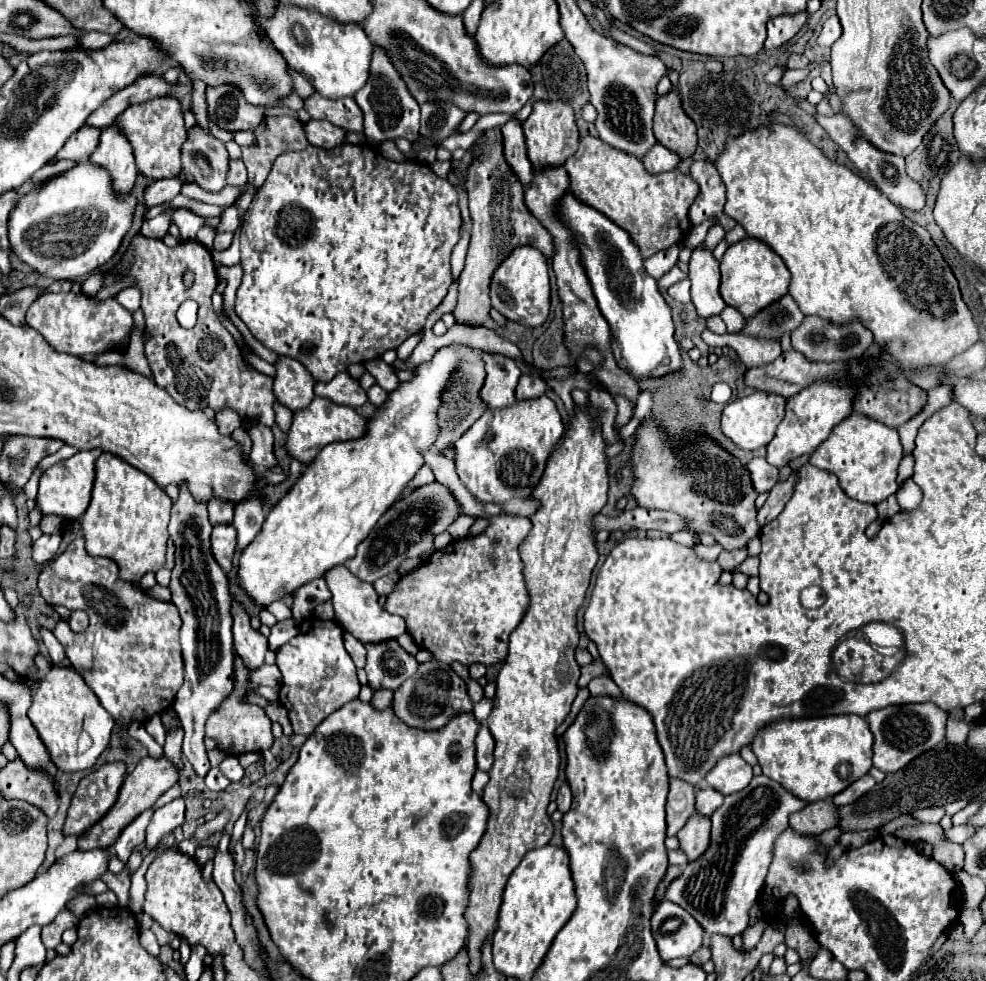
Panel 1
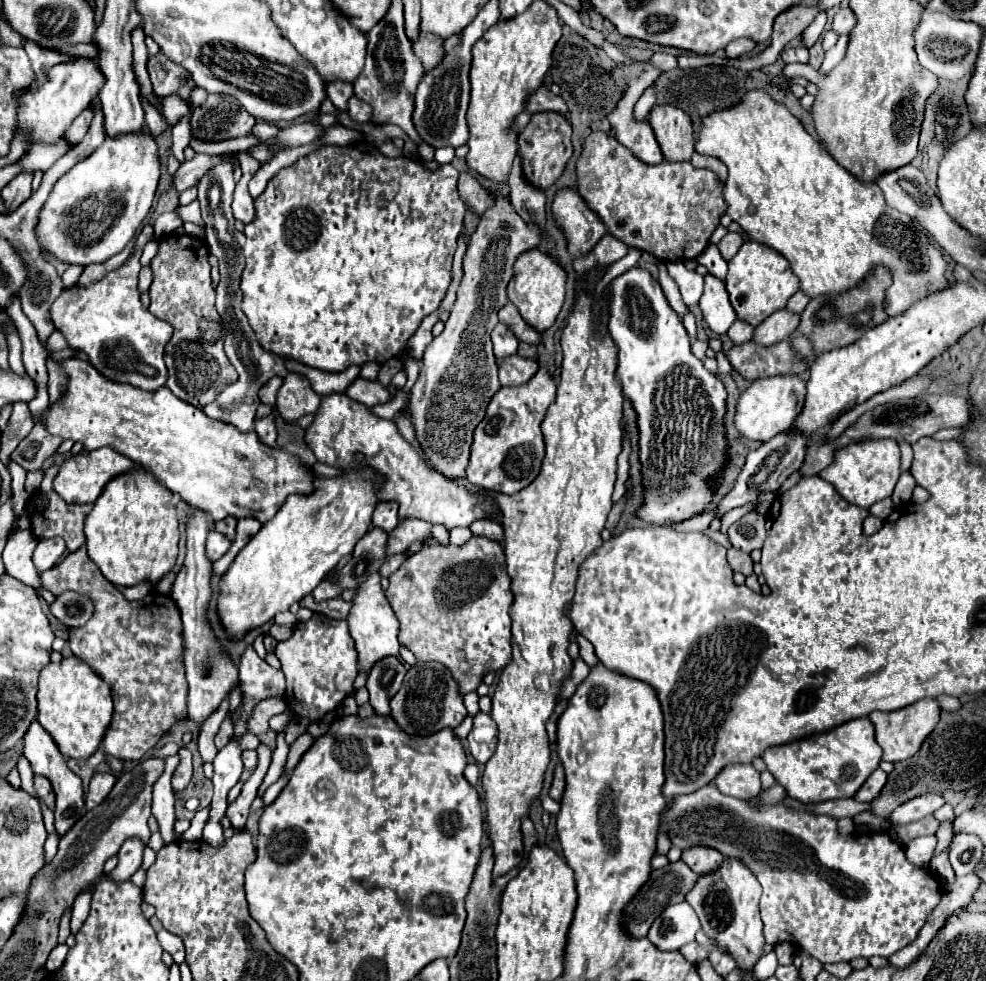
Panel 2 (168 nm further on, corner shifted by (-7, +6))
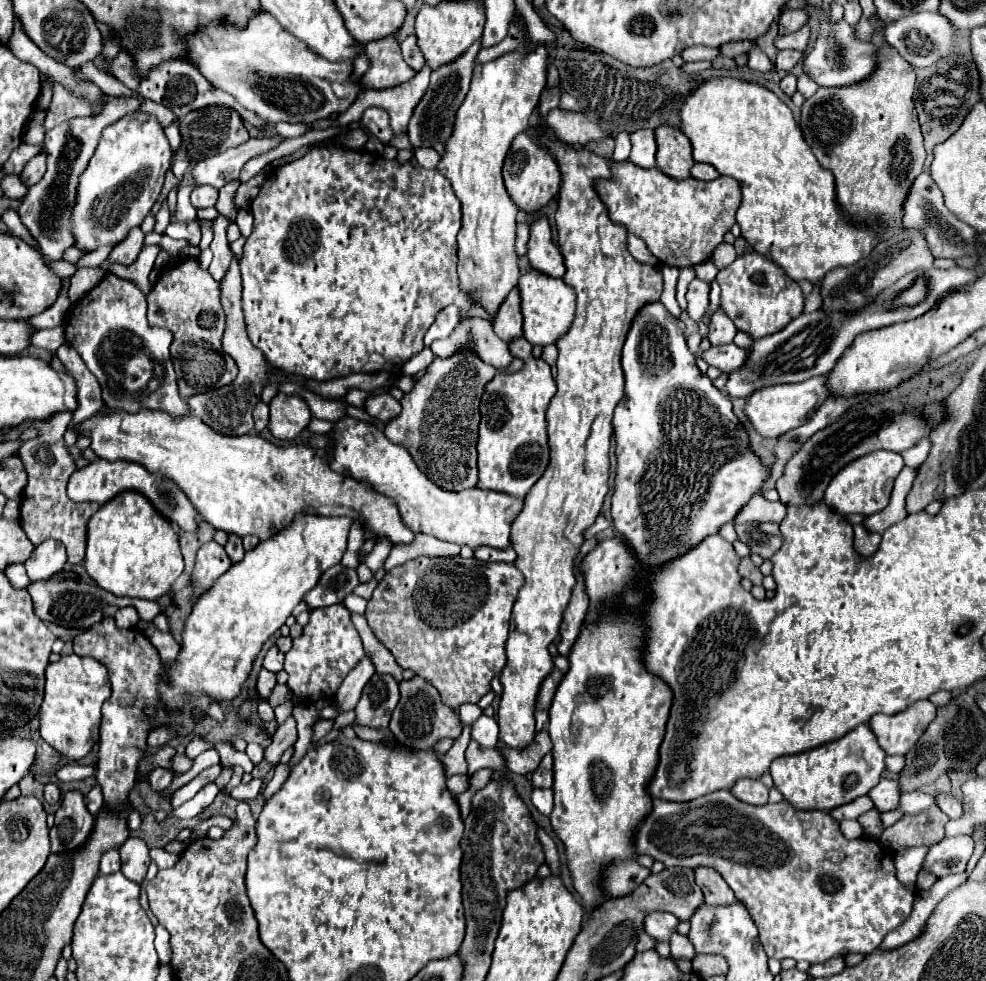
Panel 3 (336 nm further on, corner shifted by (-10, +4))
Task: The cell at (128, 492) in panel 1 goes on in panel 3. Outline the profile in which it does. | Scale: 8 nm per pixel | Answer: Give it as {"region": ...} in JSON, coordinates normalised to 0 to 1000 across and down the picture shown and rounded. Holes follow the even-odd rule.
{"region":[[[124,502],[89,532],[89,557],[85,579],[91,589],[116,608],[158,612],[166,608],[187,581],[181,544],[146,506]]]}

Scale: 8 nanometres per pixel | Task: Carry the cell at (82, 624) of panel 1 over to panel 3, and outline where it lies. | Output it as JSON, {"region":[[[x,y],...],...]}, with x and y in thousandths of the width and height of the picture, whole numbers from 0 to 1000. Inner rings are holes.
{"region":[[[77,589],[71,591],[39,591],[39,593],[30,593],[28,595],[28,606],[32,608],[32,616],[34,616],[34,626],[41,628],[43,634],[53,634],[65,640],[91,640],[95,636],[99,636],[103,632],[103,624],[105,618],[118,618],[118,620],[126,620],[126,618],[136,618],[142,626],[144,632],[154,634],[156,628],[162,624],[158,614],[150,614],[150,612],[132,612],[132,610],[118,610],[116,606],[99,599],[93,593],[83,593]]]}

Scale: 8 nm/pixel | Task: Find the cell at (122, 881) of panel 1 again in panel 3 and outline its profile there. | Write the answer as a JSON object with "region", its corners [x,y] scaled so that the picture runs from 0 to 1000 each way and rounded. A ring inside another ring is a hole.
{"region":[[[154,864],[154,866],[152,866],[152,873],[154,873],[154,877],[160,881],[160,885],[172,885],[172,883],[176,883],[176,881],[181,879],[181,875],[183,875],[183,871],[170,871],[170,869],[166,869],[164,864]]]}

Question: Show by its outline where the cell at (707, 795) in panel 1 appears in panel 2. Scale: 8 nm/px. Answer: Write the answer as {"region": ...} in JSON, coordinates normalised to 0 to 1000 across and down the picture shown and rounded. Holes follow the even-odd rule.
{"region":[[[725,799],[683,813],[683,822],[672,828],[670,844],[678,848],[683,862],[689,862],[691,866],[717,860],[731,871],[756,875],[774,903],[770,924],[776,942],[776,958],[784,964],[802,960],[831,977],[835,983],[906,975],[932,954],[942,932],[952,924],[956,913],[956,901],[940,885],[924,881],[916,860],[908,858],[898,846],[875,852],[853,852],[847,834],[804,826],[796,820],[768,830],[768,826],[760,826],[760,818],[731,809]]]}

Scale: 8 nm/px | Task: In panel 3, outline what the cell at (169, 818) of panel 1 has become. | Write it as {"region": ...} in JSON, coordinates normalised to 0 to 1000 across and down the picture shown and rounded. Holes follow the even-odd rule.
{"region":[[[156,783],[152,787],[152,791],[150,791],[150,797],[152,797],[154,805],[166,805],[174,795],[176,795],[176,789],[174,787],[166,787],[164,783]]]}

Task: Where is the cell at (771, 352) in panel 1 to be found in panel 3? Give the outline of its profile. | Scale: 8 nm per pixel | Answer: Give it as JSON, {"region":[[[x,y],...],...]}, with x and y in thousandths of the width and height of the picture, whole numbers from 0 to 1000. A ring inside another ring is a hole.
{"region":[[[826,287],[826,294],[817,306],[817,312],[815,312],[815,318],[824,318],[824,316],[830,316],[834,312],[834,304],[832,304],[832,287]]]}

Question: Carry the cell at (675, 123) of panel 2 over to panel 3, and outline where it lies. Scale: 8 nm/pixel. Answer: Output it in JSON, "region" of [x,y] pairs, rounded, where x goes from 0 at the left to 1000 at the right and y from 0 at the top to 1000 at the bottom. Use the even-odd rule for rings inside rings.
{"region":[[[669,128],[665,133],[665,145],[667,171],[684,183],[700,181],[700,171],[704,169],[702,149],[698,147],[698,141],[690,135],[690,130]]]}

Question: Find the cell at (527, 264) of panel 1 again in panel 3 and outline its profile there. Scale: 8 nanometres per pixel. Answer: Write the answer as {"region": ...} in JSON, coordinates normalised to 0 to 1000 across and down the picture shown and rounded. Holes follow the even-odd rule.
{"region":[[[535,277],[525,285],[527,302],[529,302],[529,320],[531,320],[531,345],[540,353],[556,353],[564,351],[568,343],[572,343],[582,326],[584,316],[584,300],[576,294],[568,283],[552,281],[550,277]]]}

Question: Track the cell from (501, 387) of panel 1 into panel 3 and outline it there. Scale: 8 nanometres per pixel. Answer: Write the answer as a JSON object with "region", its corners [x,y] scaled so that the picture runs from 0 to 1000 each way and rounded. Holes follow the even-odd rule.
{"region":[[[525,292],[519,294],[519,298],[513,302],[513,306],[507,312],[507,318],[503,320],[499,330],[501,330],[501,338],[513,349],[529,343],[529,318],[527,318],[527,296],[525,296]]]}

